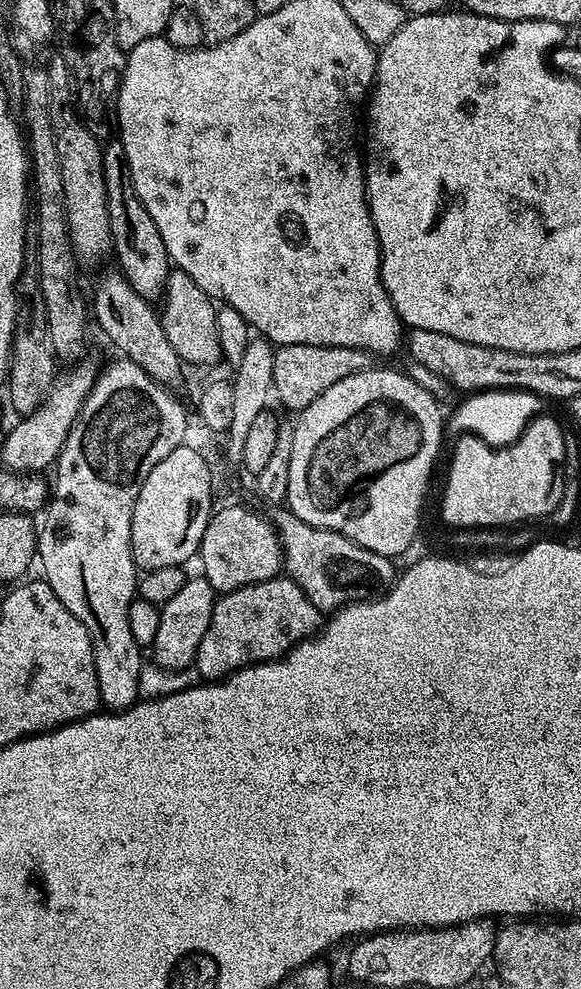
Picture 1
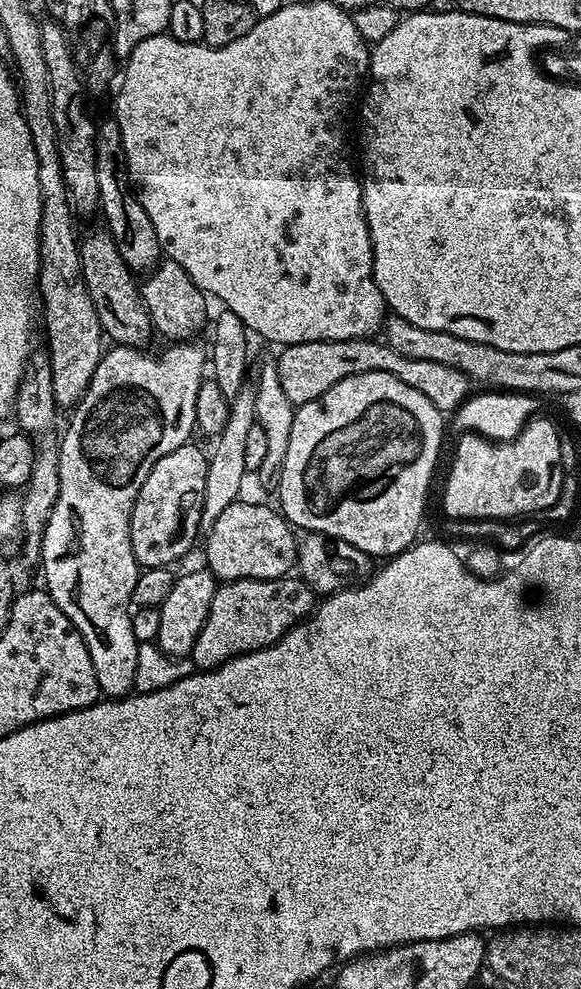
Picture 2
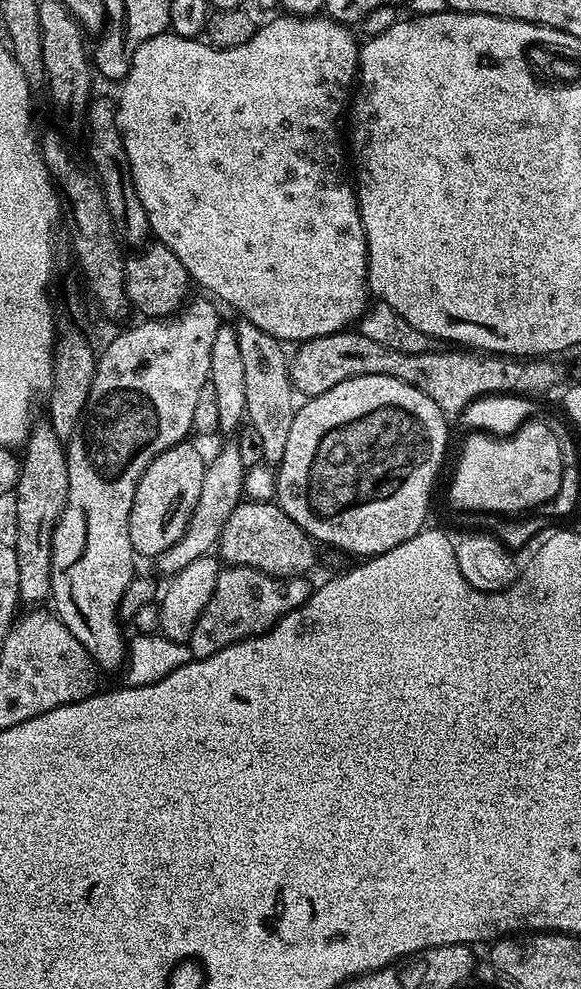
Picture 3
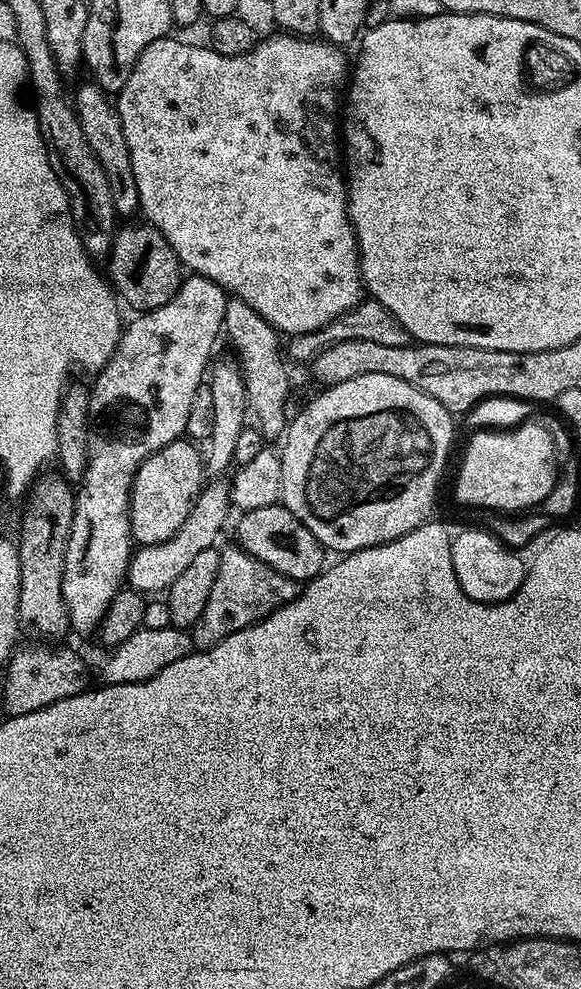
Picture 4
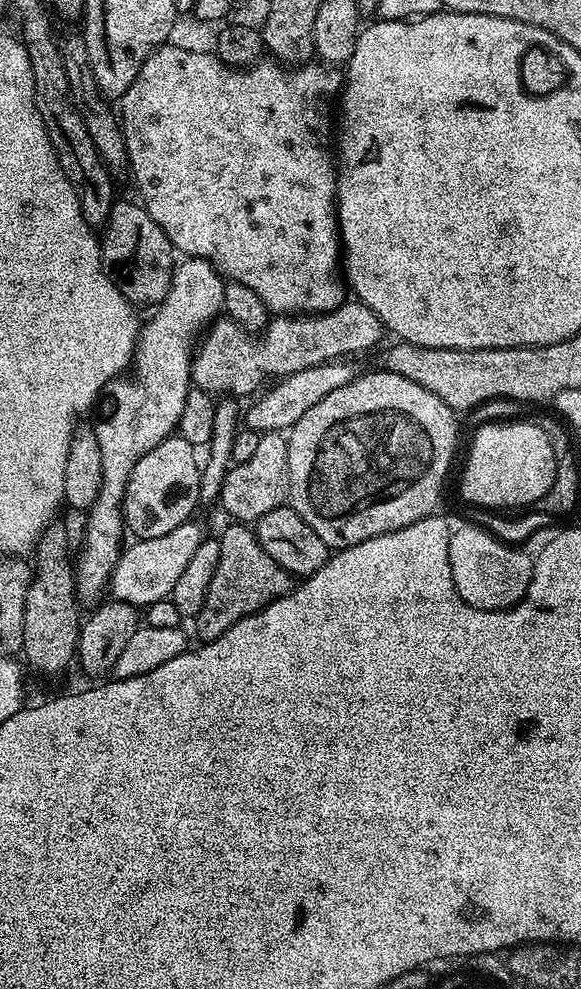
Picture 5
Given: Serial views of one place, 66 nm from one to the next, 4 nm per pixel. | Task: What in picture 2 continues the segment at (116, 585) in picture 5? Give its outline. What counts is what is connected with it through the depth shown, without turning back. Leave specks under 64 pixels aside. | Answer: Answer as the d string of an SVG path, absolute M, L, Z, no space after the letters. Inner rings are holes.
M245 386L229 401L228 418L224 431L216 437L213 452L209 453L206 470L206 494L202 506L201 529L207 530L226 507L241 497L244 478L248 476L245 466L247 435L256 423L256 392L253 387Z

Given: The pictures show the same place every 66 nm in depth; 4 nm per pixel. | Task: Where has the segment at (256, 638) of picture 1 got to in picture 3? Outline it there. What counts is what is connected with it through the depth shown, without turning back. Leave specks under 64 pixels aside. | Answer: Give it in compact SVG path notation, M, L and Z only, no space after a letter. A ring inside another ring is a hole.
M237 564L221 567L214 594L210 594L210 602L206 602L206 610L202 610L194 634L186 641L193 657L201 660L210 654L218 654L218 650L234 642L260 636L274 627L283 616L307 604L314 588L306 581L304 576L271 576L262 570Z

